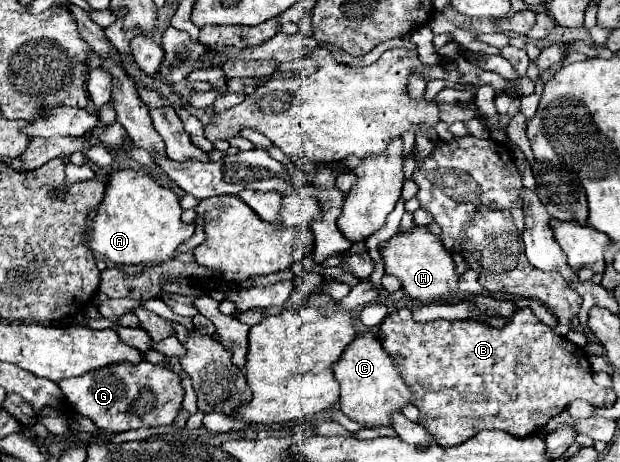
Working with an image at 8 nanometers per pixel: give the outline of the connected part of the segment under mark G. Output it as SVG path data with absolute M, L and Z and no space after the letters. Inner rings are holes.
M141 360L139 364L111 364L107 368L99 368L97 372L87 372L79 378L61 380L59 388L63 396L67 396L67 404L71 408L95 422L97 428L109 430L109 432L125 432L125 430L137 430L137 428L153 428L153 426L167 426L175 420L177 412L181 410L183 402L183 386L179 384L179 376L171 370L165 370L163 364L151 364L147 360ZM141 388L149 388L149 392L155 396L155 404L151 412L143 412L143 416L135 416L131 412L131 404L139 398Z

